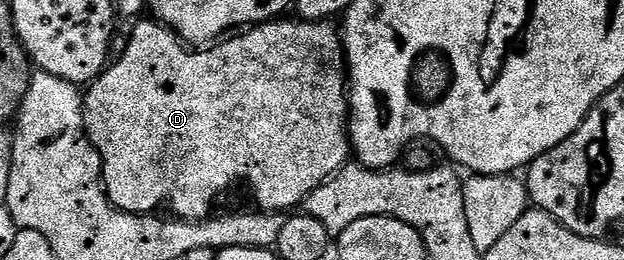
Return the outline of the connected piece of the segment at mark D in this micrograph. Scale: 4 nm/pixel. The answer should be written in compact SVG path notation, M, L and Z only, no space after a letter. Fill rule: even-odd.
M142 18L133 25L134 36L142 44L147 44L142 60L132 49L126 48L122 57L115 59L106 71L89 85L85 93L85 126L86 134L91 144L102 156L102 170L106 194L110 203L122 212L139 214L154 214L161 204L170 204L175 217L184 220L204 220L211 215L214 203L225 194L229 188L234 188L238 180L250 187L259 209L264 212L286 214L297 206L305 205L308 197L319 188L325 180L331 180L336 173L346 167L352 156L351 125L348 117L351 115L351 105L348 103L348 61L344 55L344 40L330 22L311 22L301 18L286 20L275 18L264 24L255 24L207 47L205 50L191 50L182 37L177 36L172 29L157 19Z

